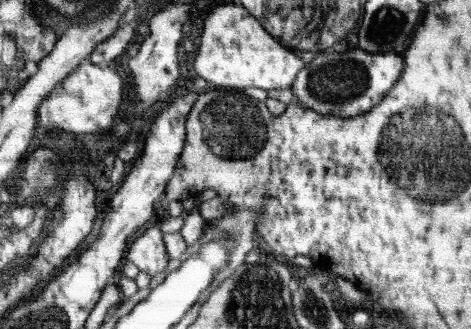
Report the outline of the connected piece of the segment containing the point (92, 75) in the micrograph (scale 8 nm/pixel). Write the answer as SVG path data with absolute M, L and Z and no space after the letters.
M85 61L80 64L46 96L37 109L37 126L40 136L60 129L76 134L104 133L112 130L114 120L124 105L124 80L118 70Z

